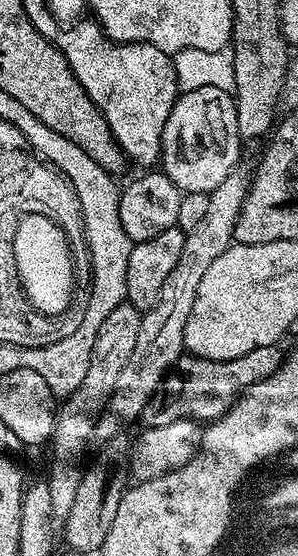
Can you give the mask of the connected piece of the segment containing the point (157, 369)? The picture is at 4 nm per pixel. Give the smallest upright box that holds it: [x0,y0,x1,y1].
[94,169,248,441]

